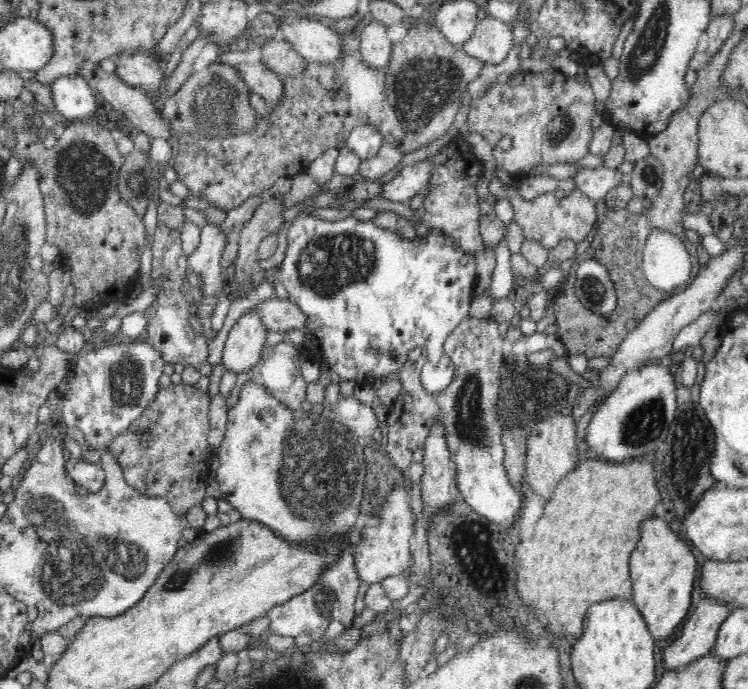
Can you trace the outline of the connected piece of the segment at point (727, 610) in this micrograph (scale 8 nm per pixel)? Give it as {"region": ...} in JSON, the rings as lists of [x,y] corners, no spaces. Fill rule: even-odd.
{"region":[[[700,600],[694,612],[688,615],[688,620],[682,624],[680,636],[664,648],[665,670],[676,671],[709,654],[720,625],[731,612],[732,608],[724,603]]]}

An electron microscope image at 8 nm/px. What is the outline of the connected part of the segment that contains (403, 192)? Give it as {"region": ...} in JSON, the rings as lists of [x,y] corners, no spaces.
{"region":[[[429,163],[402,168],[392,180],[382,184],[379,196],[390,202],[407,204],[429,181]]]}

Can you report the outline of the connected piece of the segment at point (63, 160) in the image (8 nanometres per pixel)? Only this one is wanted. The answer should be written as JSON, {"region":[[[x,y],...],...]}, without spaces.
{"region":[[[74,120],[66,126],[64,134],[51,148],[44,148],[36,160],[38,186],[44,201],[47,231],[45,242],[52,242],[62,254],[92,254],[92,256],[68,256],[62,258],[60,266],[66,266],[71,276],[71,284],[76,289],[74,304],[89,309],[112,302],[123,302],[137,278],[140,268],[142,248],[146,244],[143,218],[140,218],[118,194],[118,176],[122,158],[116,150],[116,141],[110,130],[104,130],[94,120]]]}

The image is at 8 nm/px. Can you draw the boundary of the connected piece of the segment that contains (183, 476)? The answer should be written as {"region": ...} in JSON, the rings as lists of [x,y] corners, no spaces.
{"region":[[[172,384],[168,388],[158,389],[152,405],[149,405],[140,418],[120,436],[116,436],[107,447],[112,457],[119,462],[128,485],[139,489],[146,496],[163,497],[171,503],[176,514],[186,514],[190,508],[200,505],[205,499],[205,489],[208,488],[210,479],[214,477],[213,472],[209,471],[208,461],[211,455],[206,446],[210,400],[209,393],[202,392],[198,386]]]}

